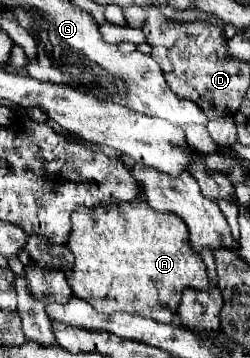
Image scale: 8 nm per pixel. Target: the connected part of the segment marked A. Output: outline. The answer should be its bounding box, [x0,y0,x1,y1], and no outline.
[68,200,208,322]

